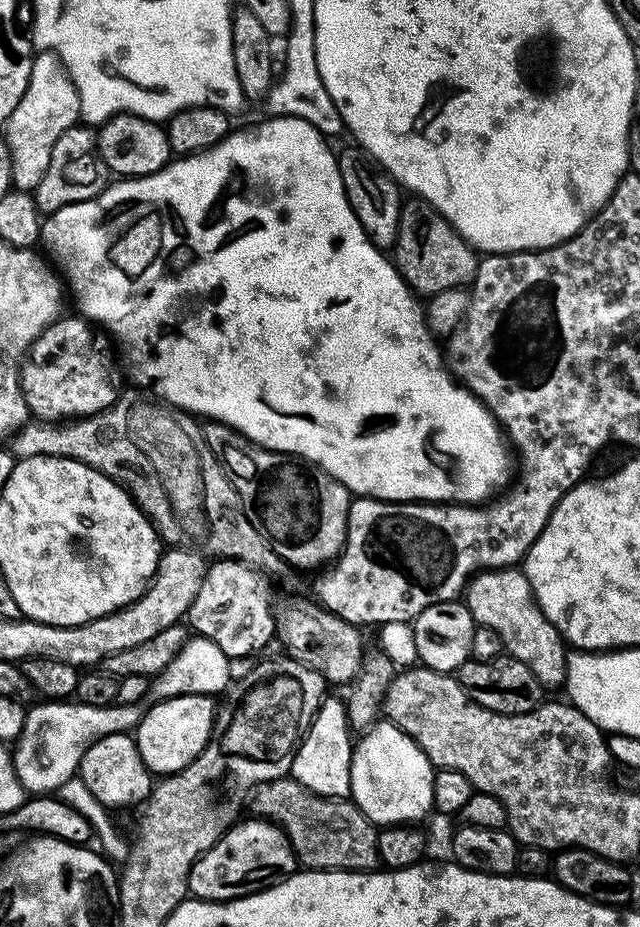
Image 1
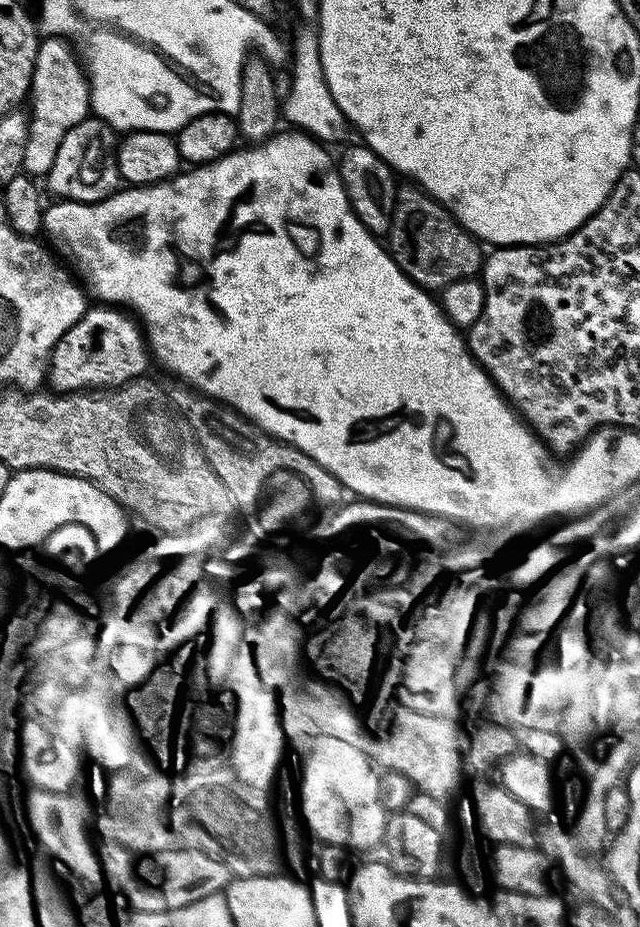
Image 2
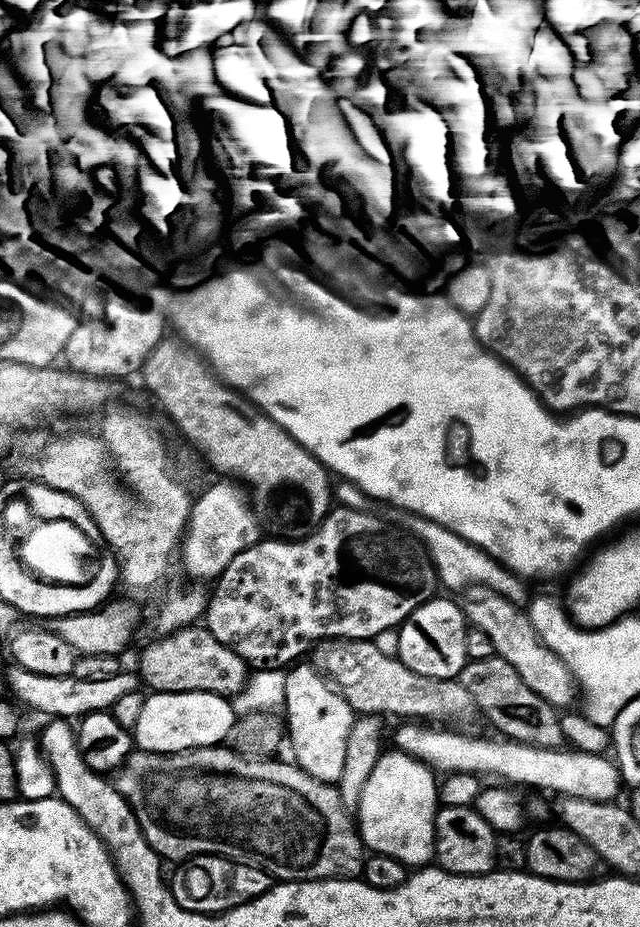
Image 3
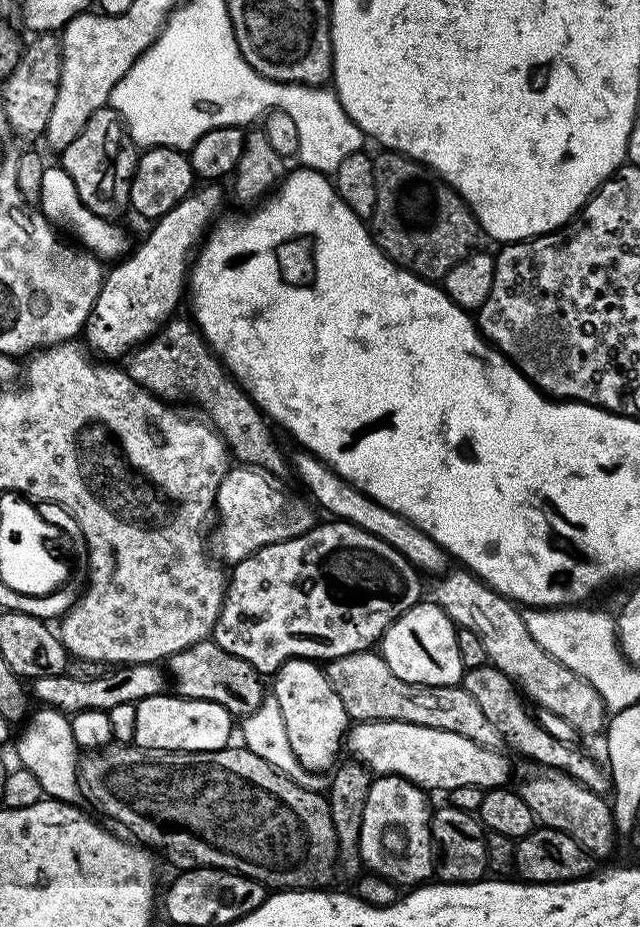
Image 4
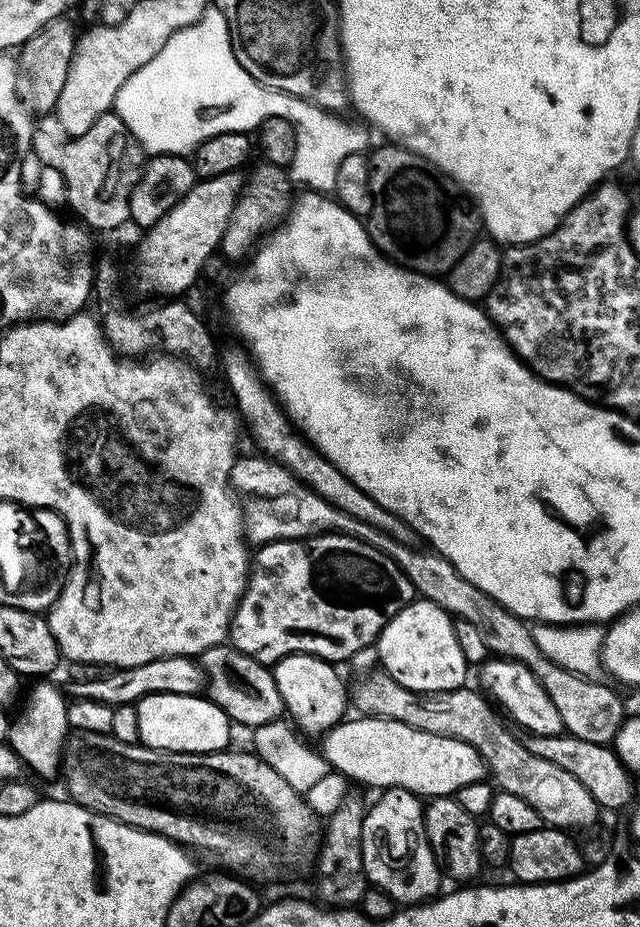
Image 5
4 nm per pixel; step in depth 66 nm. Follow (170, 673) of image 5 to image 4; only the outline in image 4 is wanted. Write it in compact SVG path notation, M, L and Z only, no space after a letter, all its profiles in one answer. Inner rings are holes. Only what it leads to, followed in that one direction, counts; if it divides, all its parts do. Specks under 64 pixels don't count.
M130 664L116 666L105 676L92 676L87 680L84 676L70 676L63 674L54 677L38 677L30 684L30 692L36 696L45 708L54 708L65 714L78 712L108 712L114 706L136 704L137 701L150 698L165 691L166 672L156 664Z

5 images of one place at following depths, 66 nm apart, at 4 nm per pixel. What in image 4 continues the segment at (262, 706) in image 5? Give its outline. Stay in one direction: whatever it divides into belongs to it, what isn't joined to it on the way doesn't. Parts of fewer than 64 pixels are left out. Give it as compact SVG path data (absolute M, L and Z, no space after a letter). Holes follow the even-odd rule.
M212 638L199 640L194 646L168 657L166 672L171 683L172 680L176 683L174 692L177 697L218 703L236 718L261 711L264 692L266 696L266 684L260 681L262 676L257 665L222 650L222 646Z

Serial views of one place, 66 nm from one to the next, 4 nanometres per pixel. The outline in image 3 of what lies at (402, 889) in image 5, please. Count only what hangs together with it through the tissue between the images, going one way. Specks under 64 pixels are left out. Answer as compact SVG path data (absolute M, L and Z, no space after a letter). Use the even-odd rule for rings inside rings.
M401 752L383 753L359 787L356 828L361 843L375 855L391 858L404 866L429 865L435 857L436 814L439 787L427 764Z

